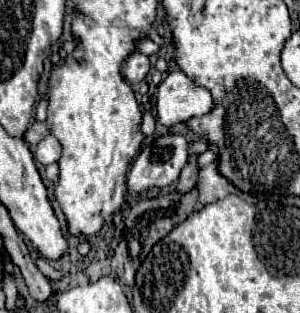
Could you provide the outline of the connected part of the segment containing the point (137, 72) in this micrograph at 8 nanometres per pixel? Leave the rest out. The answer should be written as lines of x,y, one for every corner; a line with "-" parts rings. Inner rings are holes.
133,53
125,63
123,63
123,77
129,81
129,83
137,83
137,81
143,81
147,77
151,69
151,61
147,55
143,53

